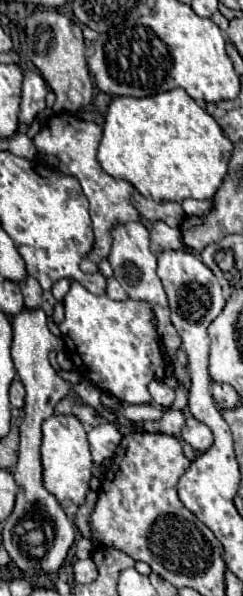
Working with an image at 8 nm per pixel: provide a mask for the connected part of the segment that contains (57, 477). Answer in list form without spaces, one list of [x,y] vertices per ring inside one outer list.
[[[52,415],[42,425],[42,483],[58,499],[58,503],[68,509],[82,505],[88,493],[88,483],[92,477],[92,455],[82,423],[74,415]]]

